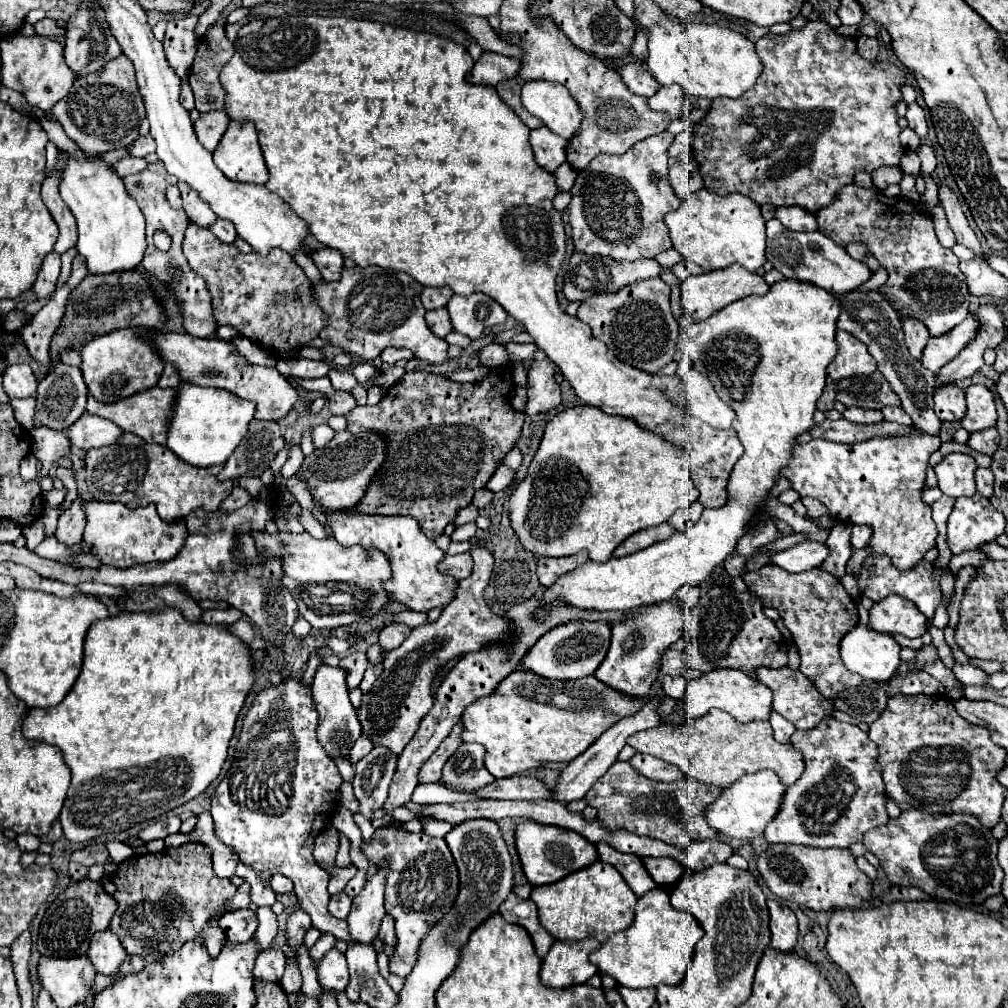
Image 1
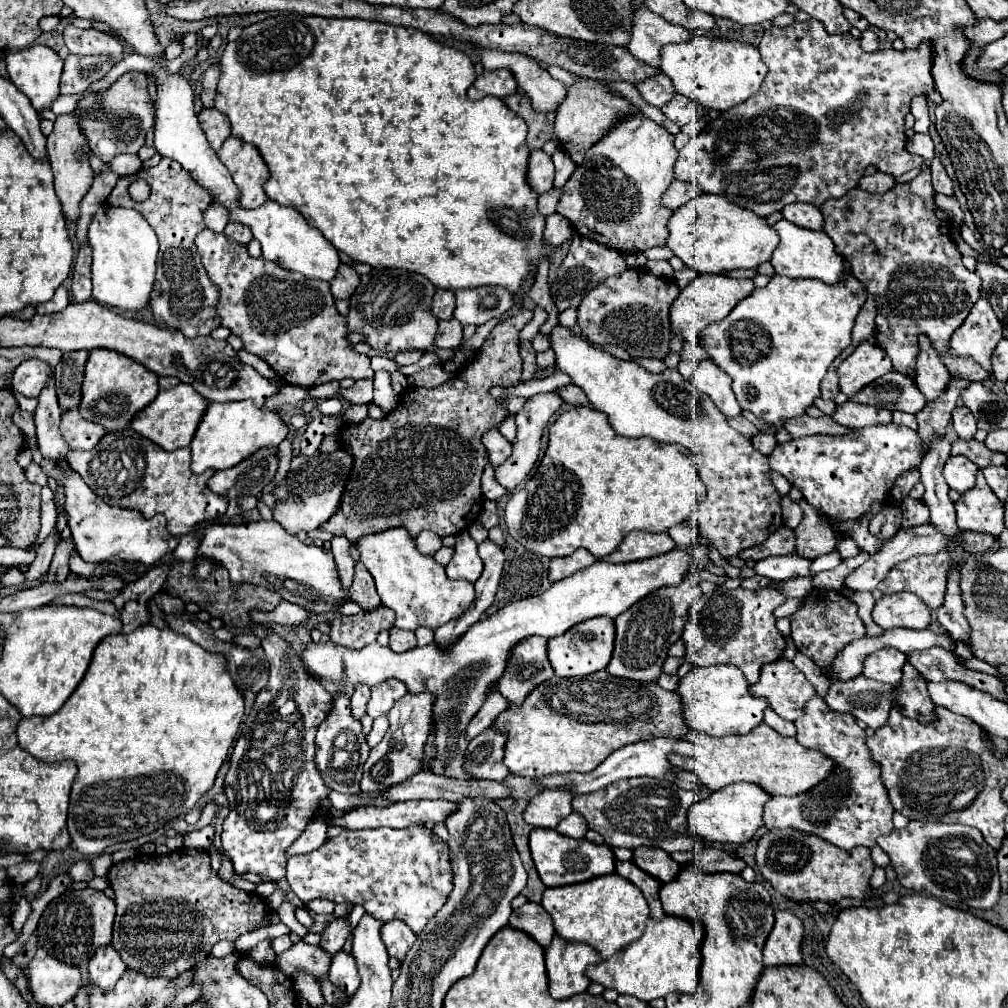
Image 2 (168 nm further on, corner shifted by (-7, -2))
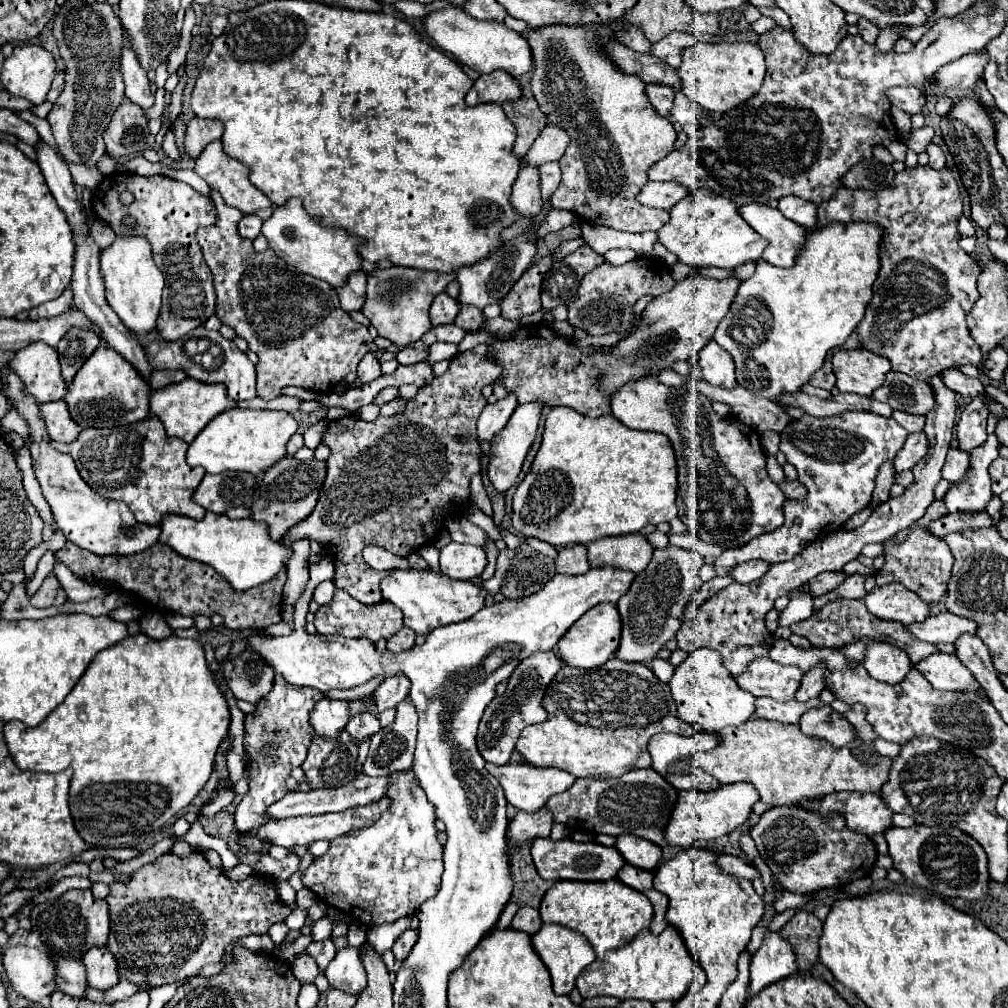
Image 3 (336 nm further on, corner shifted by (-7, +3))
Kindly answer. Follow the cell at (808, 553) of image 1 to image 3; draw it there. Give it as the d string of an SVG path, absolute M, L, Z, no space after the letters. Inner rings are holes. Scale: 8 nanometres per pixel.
M746 561L746 563L736 565L730 571L730 577L736 583L752 583L758 577L762 577L762 573L766 573L766 569L768 569L768 563L764 563L764 561Z

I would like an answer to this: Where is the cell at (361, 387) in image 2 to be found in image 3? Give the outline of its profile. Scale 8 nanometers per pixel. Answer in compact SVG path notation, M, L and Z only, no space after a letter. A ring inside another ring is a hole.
M368 353L368 355L360 361L360 365L358 365L358 379L360 379L362 383L370 383L372 379L376 379L376 377L380 377L380 375L382 375L382 371L380 371L378 359L376 359L372 353Z

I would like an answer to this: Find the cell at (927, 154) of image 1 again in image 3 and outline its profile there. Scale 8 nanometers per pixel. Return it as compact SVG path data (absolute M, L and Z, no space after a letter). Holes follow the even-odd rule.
M930 143L930 145L926 147L926 153L928 153L928 157L930 157L930 167L934 167L934 169L944 169L944 167L946 167L944 151L940 149L940 145Z

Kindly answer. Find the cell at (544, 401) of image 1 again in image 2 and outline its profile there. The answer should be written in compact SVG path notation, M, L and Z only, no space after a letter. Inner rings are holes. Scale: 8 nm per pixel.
M544 392L544 394L536 394L536 396L528 398L528 402L524 404L524 408L516 414L518 436L516 436L516 442L512 444L512 456L496 470L496 480L498 480L506 490L514 490L514 488L528 476L530 468L534 466L534 462L536 462L536 458L538 458L542 432L544 432L548 420L552 418L552 414L556 414L562 404L564 404L564 400L560 398L558 392L556 392L556 394L554 394L554 392Z

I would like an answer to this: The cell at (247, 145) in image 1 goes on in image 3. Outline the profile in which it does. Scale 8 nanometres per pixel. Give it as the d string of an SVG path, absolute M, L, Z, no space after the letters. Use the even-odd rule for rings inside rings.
M214 141L214 143L208 143L206 149L200 153L200 157L196 159L196 167L194 171L212 187L216 189L222 199L226 201L228 207L236 207L238 211L242 211L242 215L252 215L256 213L258 209L266 209L270 207L270 199L266 195L262 195L248 179L248 169L246 165L242 165L240 161L234 161L232 157L226 157L222 153L222 143L220 141Z

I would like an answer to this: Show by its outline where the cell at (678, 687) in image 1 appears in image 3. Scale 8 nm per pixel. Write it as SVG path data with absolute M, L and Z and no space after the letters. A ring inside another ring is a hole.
M654 657L650 665L652 665L654 675L656 675L660 681L664 681L664 683L670 681L670 677L672 677L672 673L674 673L674 667L672 667L668 661L664 661L664 659L660 659L660 657Z

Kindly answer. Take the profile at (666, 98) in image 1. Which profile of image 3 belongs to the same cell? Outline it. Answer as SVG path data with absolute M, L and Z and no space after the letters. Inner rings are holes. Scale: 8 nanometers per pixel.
M682 91L676 93L674 107L672 107L670 115L674 121L678 121L682 125L682 130L688 137L700 129L699 116L702 114L703 110L697 103L690 101L686 95L682 95Z

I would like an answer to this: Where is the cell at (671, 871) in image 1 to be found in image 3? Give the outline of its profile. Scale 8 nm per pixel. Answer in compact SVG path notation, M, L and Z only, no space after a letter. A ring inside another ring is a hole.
M630 835L616 837L616 849L622 853L626 863L638 869L652 869L662 855L658 845L640 837L630 837Z

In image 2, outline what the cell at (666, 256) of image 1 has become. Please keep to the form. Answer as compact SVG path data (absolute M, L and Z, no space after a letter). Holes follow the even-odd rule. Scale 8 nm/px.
M658 246L658 248L650 248L644 252L648 260L670 260L674 256L674 252L670 252L668 246Z

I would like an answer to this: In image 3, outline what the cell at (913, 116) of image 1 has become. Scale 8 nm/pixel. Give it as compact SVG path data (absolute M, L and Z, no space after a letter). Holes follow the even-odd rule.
M890 87L886 89L886 97L894 107L904 109L906 113L922 113L922 95L916 87Z

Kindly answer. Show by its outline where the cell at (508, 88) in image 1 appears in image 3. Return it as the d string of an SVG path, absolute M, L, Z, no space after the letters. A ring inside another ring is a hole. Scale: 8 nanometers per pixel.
M520 97L514 103L502 105L506 117L514 123L516 127L516 143L512 153L522 159L534 139L540 135L540 131L546 127L546 115L538 109L536 101L530 97Z

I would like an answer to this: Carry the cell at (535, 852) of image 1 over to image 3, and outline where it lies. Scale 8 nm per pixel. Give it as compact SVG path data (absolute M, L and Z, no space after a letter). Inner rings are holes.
M538 839L532 841L532 861L542 879L576 879L576 881L608 881L616 879L618 871L624 867L624 859L614 847L604 847L598 843L576 843L572 839Z

